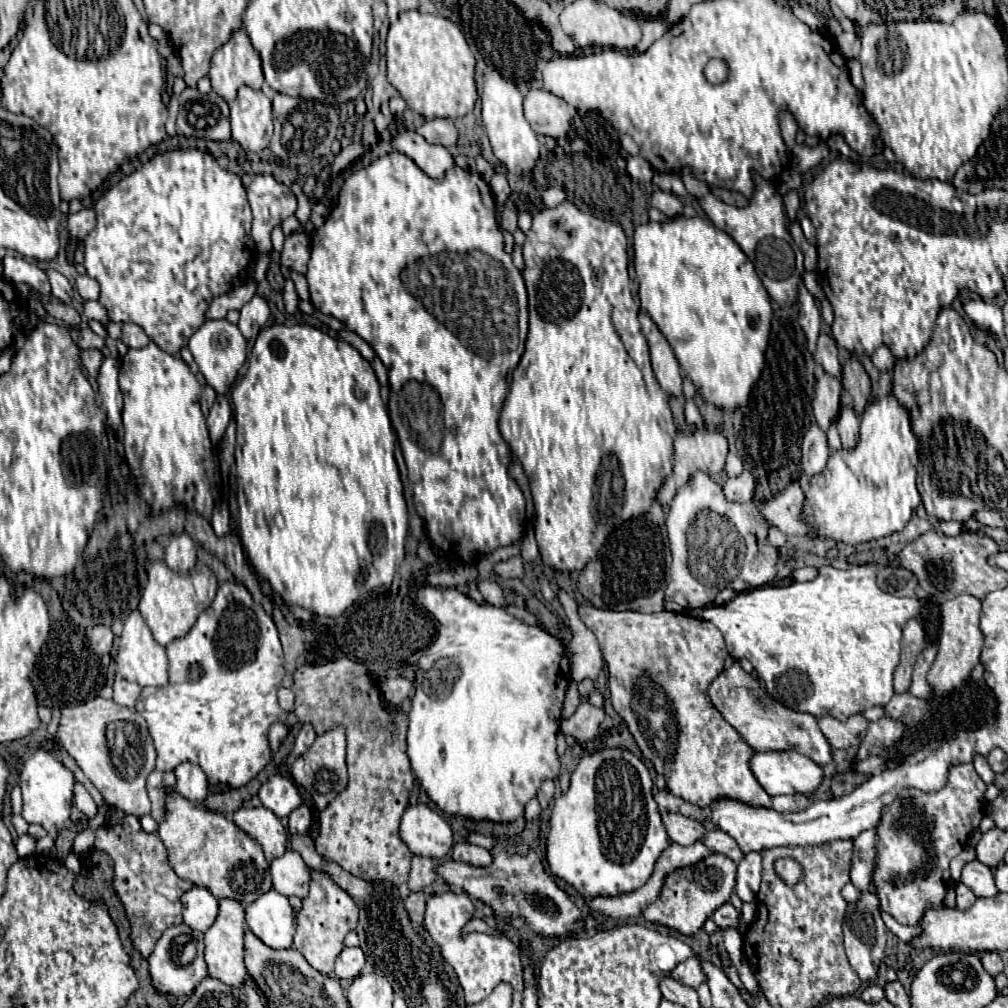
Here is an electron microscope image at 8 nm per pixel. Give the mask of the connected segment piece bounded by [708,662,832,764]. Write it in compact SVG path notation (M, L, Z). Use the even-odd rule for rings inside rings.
M736 662L726 666L724 672L708 686L708 694L712 704L722 712L722 716L742 734L742 738L756 750L756 752L776 752L776 750L796 750L800 754L810 756L816 764L830 764L832 762L832 746L824 738L818 722L812 714L794 712L774 698L766 694L766 690Z

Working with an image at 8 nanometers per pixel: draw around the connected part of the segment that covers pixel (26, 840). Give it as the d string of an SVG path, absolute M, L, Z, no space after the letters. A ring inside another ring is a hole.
M24 834L24 836L18 838L16 850L18 850L18 856L20 856L20 858L26 858L26 856L34 854L34 850L36 850L36 840L34 840L30 834Z

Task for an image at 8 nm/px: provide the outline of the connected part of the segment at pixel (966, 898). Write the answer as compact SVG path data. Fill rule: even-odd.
M956 884L956 906L958 908L966 910L966 908L970 908L974 904L974 900L976 900L976 896L972 894L972 890L968 886Z

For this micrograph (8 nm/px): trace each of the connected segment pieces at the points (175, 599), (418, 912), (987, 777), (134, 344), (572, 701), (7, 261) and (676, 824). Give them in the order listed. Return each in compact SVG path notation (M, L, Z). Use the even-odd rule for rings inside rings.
M152 562L148 566L148 584L140 598L140 614L152 630L154 640L162 646L168 646L172 640L186 636L186 632L190 632L190 628L194 626L198 614L202 614L210 606L216 588L216 578L206 566L196 568L186 576L180 576L172 572L164 562ZM198 584L204 594L198 594Z
M416 892L416 894L410 894L410 896L404 900L406 910L408 910L408 914L410 914L410 920L412 920L414 924L422 924L428 896L430 896L430 894L426 894L426 892ZM422 896L424 896L424 900L422 900Z
M976 756L976 758L974 758L974 768L976 768L976 772L980 774L980 778L982 778L986 784L992 784L992 782L994 782L994 772L992 772L992 768L988 766L988 762L986 762L984 756Z
M112 322L106 330L112 338L120 338L130 348L144 348L146 344L152 342L146 336L146 332L142 328L138 328L138 324L116 324L116 322Z
M570 680L568 684L568 690L566 690L566 700L564 700L564 708L562 708L562 716L568 718L574 714L574 710L578 708L580 704L580 694L578 694L578 686L574 680Z
M6 256L2 260L4 276L16 284L24 282L32 286L36 292L50 296L50 280L42 268L38 268L34 262L22 258L22 256Z
M666 814L662 820L664 820L666 832L672 838L672 842L682 844L682 846L700 842L702 836L706 834L706 828L702 826L702 822L690 820L682 814Z

